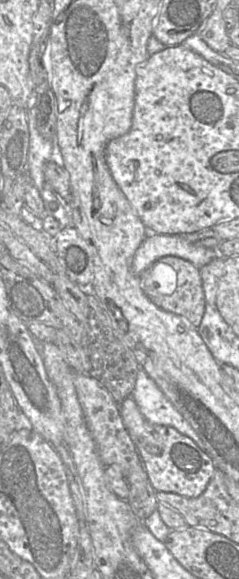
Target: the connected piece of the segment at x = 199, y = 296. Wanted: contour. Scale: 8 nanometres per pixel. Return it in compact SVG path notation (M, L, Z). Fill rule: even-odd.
M164 256L158 262L165 263L176 271L176 289L171 295L162 295L145 287L145 294L162 310L183 316L198 327L205 313L205 295L199 269L188 260L175 256Z

